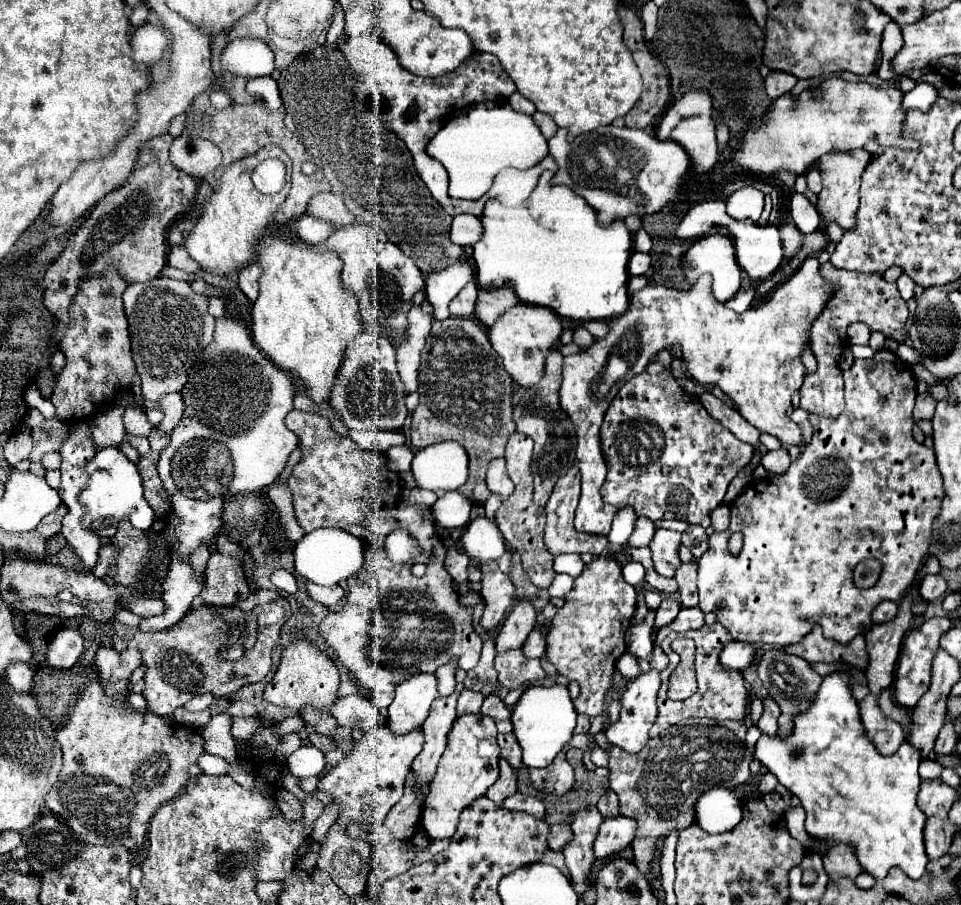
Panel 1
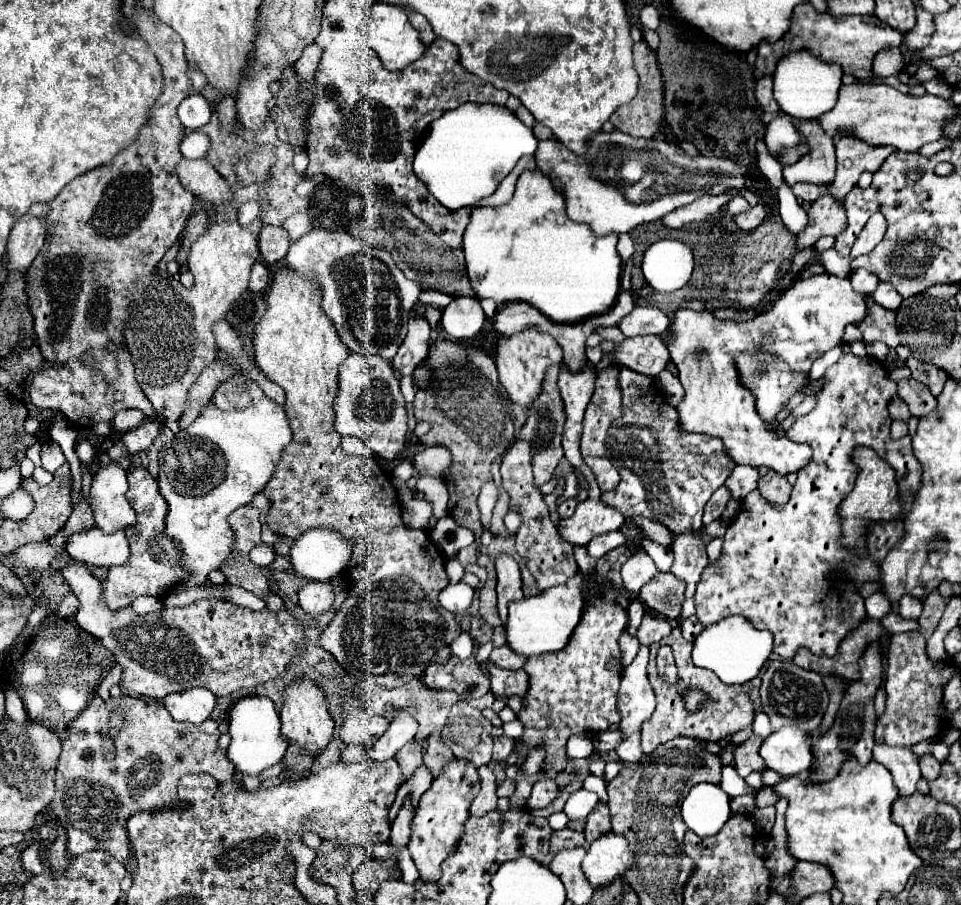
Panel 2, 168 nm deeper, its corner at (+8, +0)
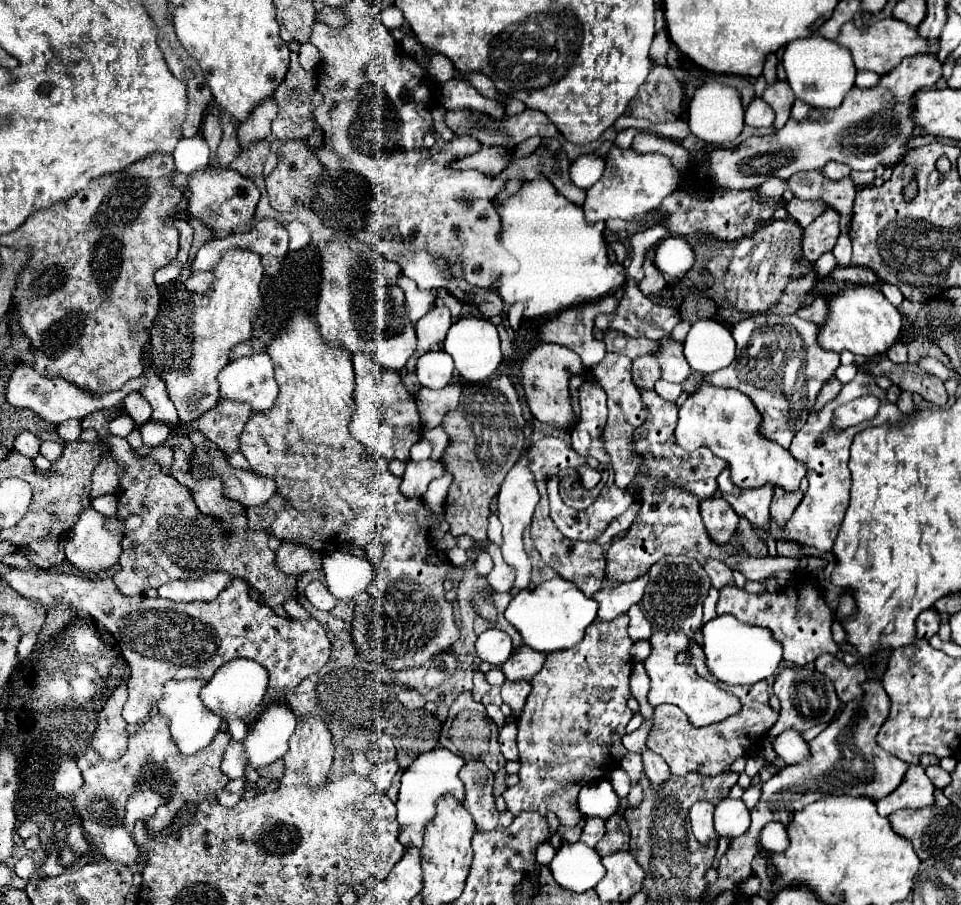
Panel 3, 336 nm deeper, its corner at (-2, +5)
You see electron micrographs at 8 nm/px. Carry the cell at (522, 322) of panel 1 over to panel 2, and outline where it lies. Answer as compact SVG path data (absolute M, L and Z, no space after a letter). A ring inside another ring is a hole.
M527 328L511 338L503 336L497 344L495 364L499 370L499 382L507 390L511 402L521 406L529 406L533 400L537 400L537 396L541 394L547 368L551 364L561 364L561 362L563 362L561 346L557 346L557 342L549 334L541 334L535 328Z

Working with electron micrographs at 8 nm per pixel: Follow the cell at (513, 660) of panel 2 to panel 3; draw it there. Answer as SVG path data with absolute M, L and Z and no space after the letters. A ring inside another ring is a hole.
M519 645L517 649L513 649L511 657L501 665L501 669L505 677L511 681L519 681L519 679L531 681L531 677L541 669L543 661L545 661L543 653L535 653L527 649L527 645Z

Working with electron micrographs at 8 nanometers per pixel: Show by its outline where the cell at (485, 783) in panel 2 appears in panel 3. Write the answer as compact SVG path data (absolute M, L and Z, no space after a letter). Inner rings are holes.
M471 759L459 773L465 785L465 805L475 819L477 829L495 829L499 811L493 797L493 773L479 759Z

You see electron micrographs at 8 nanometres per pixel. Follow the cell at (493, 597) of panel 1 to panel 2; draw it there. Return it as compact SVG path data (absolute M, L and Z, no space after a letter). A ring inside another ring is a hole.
M477 648L473 650L473 656L467 660L449 658L445 664L431 664L425 670L423 682L431 690L453 690L461 696L461 700L473 700L481 698L489 692L489 676L481 670L477 664Z

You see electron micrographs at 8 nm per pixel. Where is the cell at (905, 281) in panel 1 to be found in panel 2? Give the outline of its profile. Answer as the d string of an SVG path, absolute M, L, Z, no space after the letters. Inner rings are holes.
M879 282L877 290L871 294L873 300L883 306L885 310L897 310L901 306L901 296L895 292L895 288L889 282Z

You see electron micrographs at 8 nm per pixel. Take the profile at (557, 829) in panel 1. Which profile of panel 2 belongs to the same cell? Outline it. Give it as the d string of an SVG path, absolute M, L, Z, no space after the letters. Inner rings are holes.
M563 828L563 830L557 830L553 832L551 836L551 848L549 848L549 854L543 858L543 866L549 866L549 862L553 860L555 854L559 854L561 850L567 850L567 848L577 848L577 846L583 846L585 844L585 838L581 832L575 832L571 828Z

